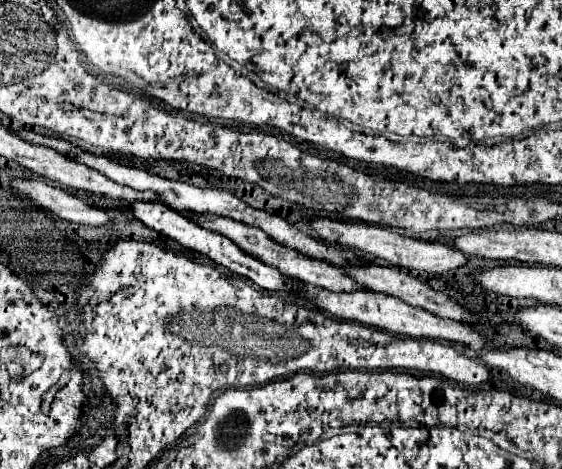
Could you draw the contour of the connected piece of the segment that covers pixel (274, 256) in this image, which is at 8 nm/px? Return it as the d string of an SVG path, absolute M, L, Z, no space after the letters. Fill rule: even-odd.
M187 212L187 218L205 226L207 230L215 230L219 234L225 234L231 242L237 242L237 246L241 246L241 250L245 250L247 254L253 254L253 258L261 258L261 262L269 262L269 266L277 266L279 270L285 270L285 274L289 276L295 276L307 284L313 284L313 286L321 286L325 290L333 290L333 292L351 292L351 290L359 290L361 286L355 284L351 278L347 278L345 274L341 274L341 270L329 266L327 262L323 260L315 260L311 256L305 256L297 250L291 250L287 246L281 246L277 242L273 242L263 230L259 228L253 228L253 226L247 226L243 222L235 222L231 218L223 218L223 216L209 216L209 214L197 214L197 212Z

